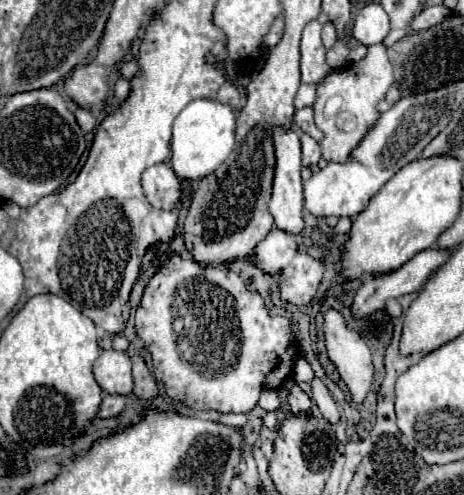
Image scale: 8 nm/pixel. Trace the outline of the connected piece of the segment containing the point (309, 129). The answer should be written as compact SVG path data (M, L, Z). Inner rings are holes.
M313 108L297 110L297 112L295 112L295 124L297 124L299 130L303 130L303 132L309 134L309 136L313 136L315 140L321 140L321 138L323 138L321 130L319 130L319 128L315 126L315 122L313 122Z

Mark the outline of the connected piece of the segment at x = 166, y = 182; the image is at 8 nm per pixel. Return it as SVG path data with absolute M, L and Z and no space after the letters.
M165 162L147 168L141 176L141 186L145 190L147 200L151 202L151 206L163 208L163 210L169 210L177 204L181 196L179 182L181 180L175 176L171 166Z

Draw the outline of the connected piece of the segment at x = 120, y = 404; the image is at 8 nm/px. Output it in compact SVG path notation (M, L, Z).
M105 394L105 396L103 396L103 402L101 402L101 406L99 406L97 416L99 416L99 418L111 418L111 416L121 414L123 408L125 408L125 396Z

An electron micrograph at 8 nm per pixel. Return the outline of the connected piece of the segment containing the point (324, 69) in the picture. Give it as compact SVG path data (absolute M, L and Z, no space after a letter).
M311 20L301 38L301 82L305 84L319 84L331 68L325 62L325 48L321 42L321 24Z

